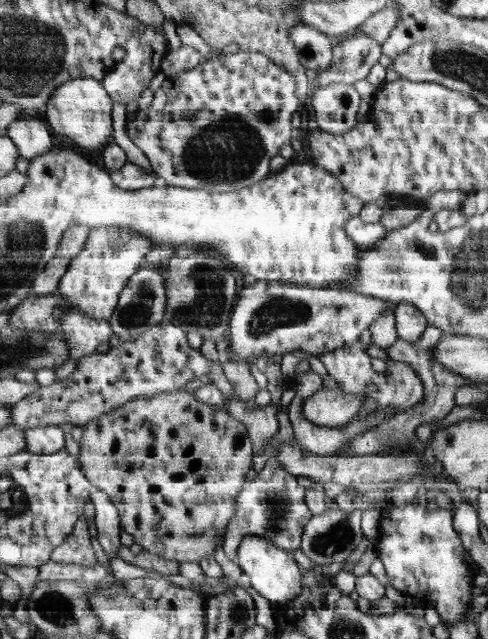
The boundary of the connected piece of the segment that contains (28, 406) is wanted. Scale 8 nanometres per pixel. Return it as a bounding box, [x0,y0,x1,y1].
[16,323,212,431]

